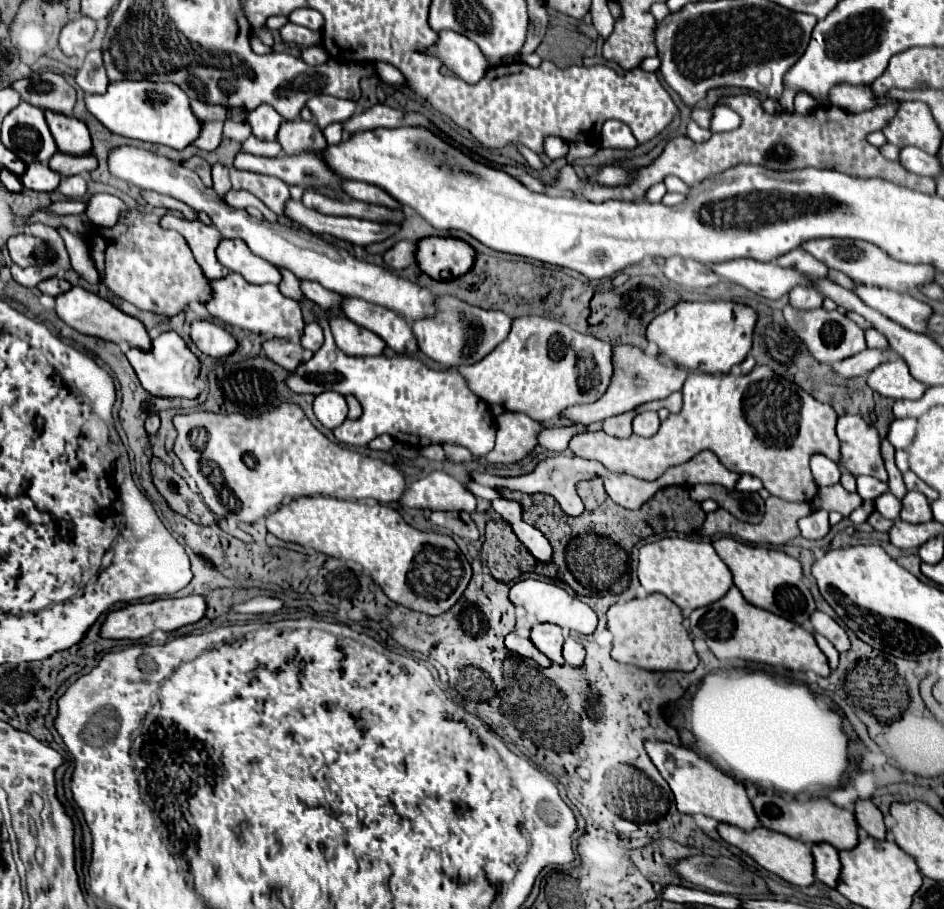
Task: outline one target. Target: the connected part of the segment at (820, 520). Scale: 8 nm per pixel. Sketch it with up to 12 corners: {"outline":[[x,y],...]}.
{"outline":[[816,510],[798,520],[800,536],[820,540],[828,534],[828,512]]}

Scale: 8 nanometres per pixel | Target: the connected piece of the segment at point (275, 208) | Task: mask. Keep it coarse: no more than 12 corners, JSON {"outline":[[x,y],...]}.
{"outline":[[230,168],[232,188],[260,198],[278,216],[290,200],[282,180]]}

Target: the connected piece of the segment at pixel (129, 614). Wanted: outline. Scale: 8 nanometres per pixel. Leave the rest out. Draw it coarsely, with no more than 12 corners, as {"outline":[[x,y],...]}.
{"outline":[[204,596],[158,598],[110,612],[104,638],[140,640],[204,618]]}

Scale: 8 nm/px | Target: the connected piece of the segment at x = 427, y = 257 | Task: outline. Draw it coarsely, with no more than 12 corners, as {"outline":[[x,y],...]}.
{"outline":[[424,238],[416,266],[452,280],[474,264],[474,250],[456,238]]}

